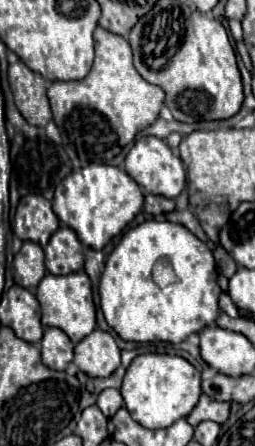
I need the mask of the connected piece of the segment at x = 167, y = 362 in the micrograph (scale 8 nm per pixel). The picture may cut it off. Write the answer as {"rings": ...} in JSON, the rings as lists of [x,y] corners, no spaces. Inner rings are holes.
{"rings":[[[146,353],[134,357],[130,367],[126,369],[120,393],[134,421],[138,421],[146,429],[164,429],[180,417],[186,417],[198,403],[198,397],[202,393],[200,373],[194,369],[194,365],[178,355]]]}

